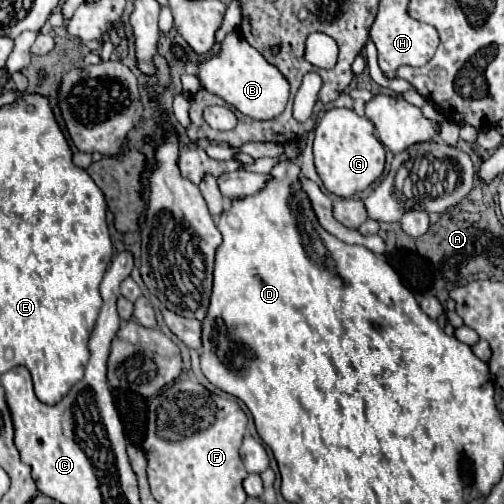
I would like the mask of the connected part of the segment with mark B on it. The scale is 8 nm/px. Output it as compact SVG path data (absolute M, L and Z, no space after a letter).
M238 33L226 35L220 53L202 59L196 65L198 65L196 77L200 79L202 89L222 97L226 103L234 105L240 113L252 119L274 119L284 111L288 103L290 85L286 83L284 75L274 65L266 63L266 59Z

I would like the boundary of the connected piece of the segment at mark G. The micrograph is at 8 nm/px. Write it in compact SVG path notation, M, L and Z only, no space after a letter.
M330 109L320 119L314 137L314 163L326 191L338 197L352 197L374 183L384 171L386 151L376 137L374 123L352 109Z

